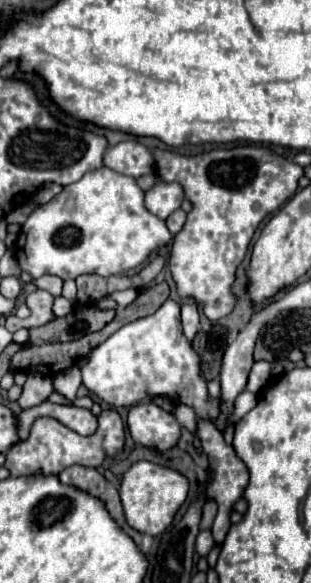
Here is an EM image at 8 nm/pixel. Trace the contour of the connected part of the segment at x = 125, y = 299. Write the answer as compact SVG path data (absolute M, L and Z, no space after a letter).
M129 288L129 290L121 290L121 292L113 292L113 298L119 302L119 306L129 306L137 298L137 294L139 294L139 290Z

